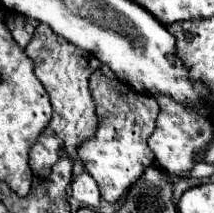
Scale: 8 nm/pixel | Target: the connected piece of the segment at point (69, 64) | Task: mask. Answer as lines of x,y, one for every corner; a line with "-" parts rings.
45,23
37,25
33,39
25,47
25,53
33,59
35,75
47,89
47,93
51,97
51,105
53,105
51,121
49,121
47,129
41,133
39,141
35,141
35,145
31,147
31,153
29,153
29,163
31,163
31,169
35,171
35,175
47,177
51,173
53,163
59,159
61,151
65,151
73,159
73,163
79,163
77,147
81,145
81,141
89,139
97,129
95,105
93,105
93,99
91,99
91,93
87,87
87,79
101,63
91,53
75,47
67,39
53,33
51,27
47,27

